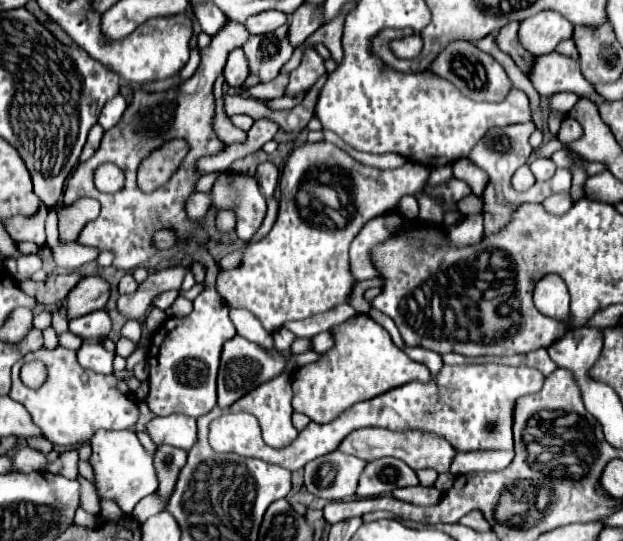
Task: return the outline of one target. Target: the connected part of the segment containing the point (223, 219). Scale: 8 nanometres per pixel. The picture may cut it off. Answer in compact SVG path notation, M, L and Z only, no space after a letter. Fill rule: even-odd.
M220 211L218 217L216 217L216 229L220 233L232 231L234 229L234 223L236 223L236 219L234 219L234 213L232 211Z

